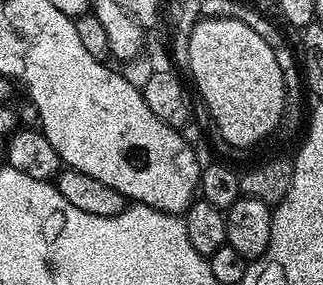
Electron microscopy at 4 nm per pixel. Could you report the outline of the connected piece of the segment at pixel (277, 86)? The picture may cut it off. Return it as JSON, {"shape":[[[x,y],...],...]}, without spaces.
{"shape":[[[200,19],[187,36],[185,62],[220,137],[229,146],[251,147],[274,133],[287,107],[287,87],[273,49],[249,25],[232,19]]]}

